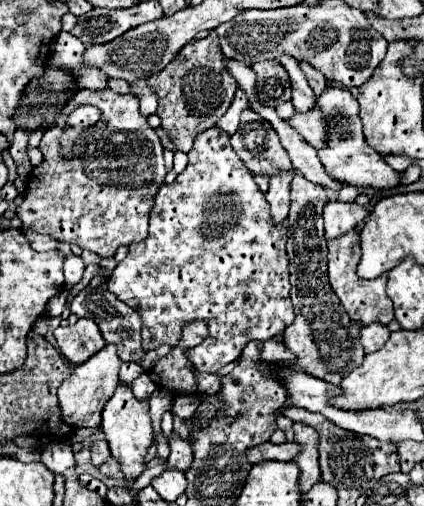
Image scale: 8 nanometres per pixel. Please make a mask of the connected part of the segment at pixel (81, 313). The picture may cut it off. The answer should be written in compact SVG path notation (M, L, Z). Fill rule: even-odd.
M86 287L84 291L80 291L72 305L70 311L76 317L90 317L98 323L106 343L114 343L118 347L118 357L122 361L140 361L142 353L136 353L138 349L142 349L142 339L140 339L140 329L142 329L142 319L138 317L138 313L134 313L128 305L124 305L114 293L110 293L106 287Z

